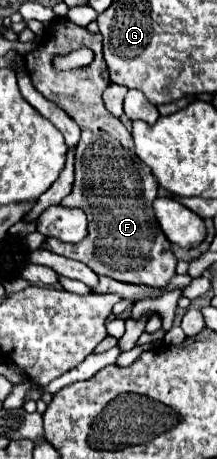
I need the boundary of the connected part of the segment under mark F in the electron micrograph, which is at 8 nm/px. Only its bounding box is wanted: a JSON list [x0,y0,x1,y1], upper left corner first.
[23,17,177,287]

